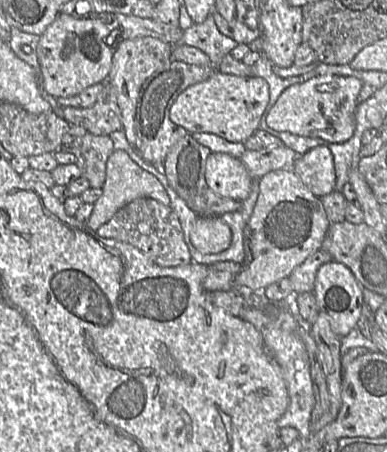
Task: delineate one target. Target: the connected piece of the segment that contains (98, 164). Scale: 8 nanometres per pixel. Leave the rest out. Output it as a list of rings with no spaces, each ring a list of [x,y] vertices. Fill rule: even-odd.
[[[87,132],[59,150],[75,156],[82,177],[88,179],[90,188],[102,188],[106,179],[106,164],[114,152],[114,142],[109,135],[93,135]]]

